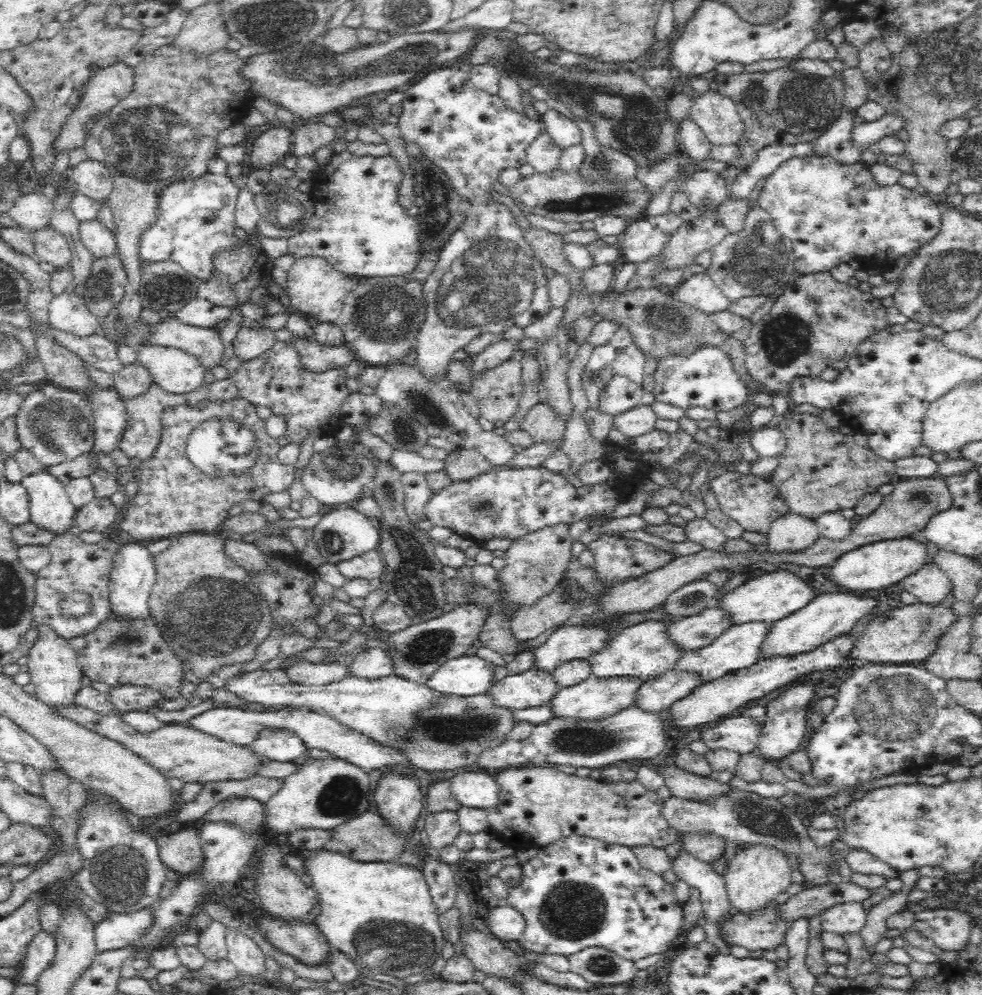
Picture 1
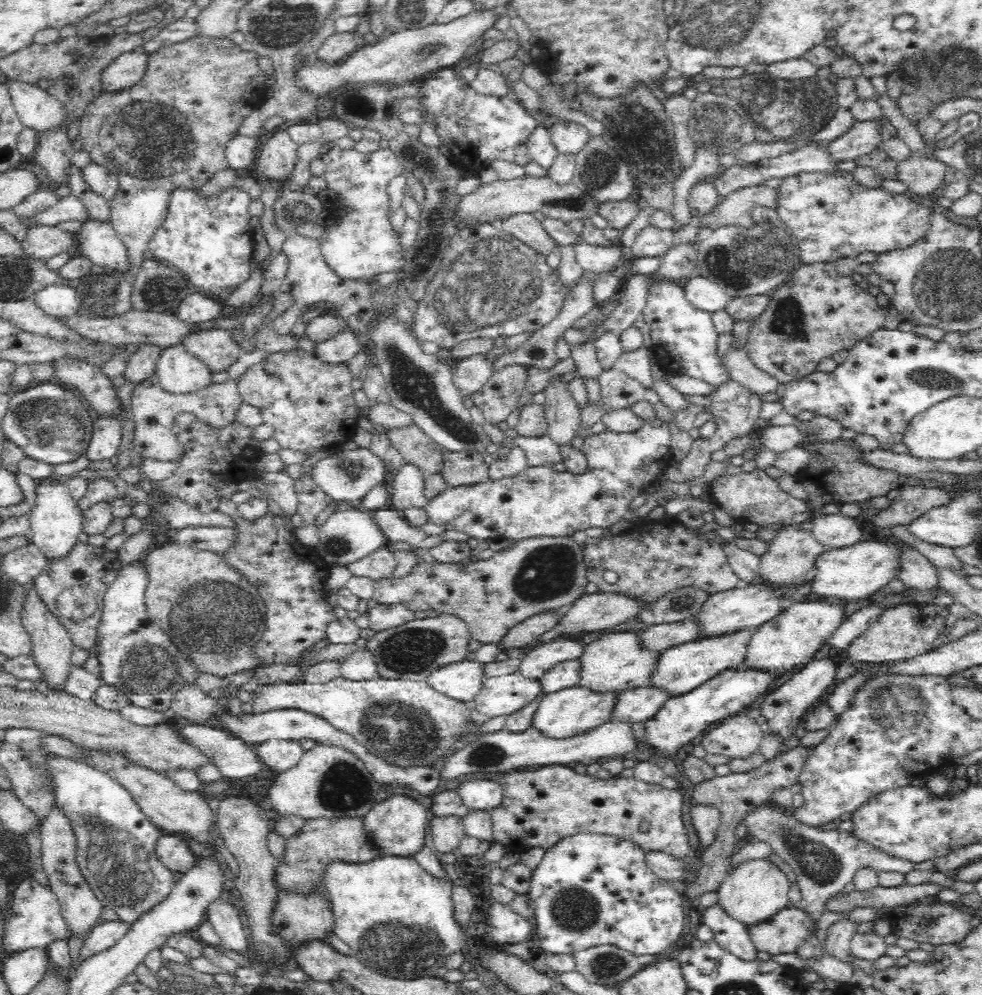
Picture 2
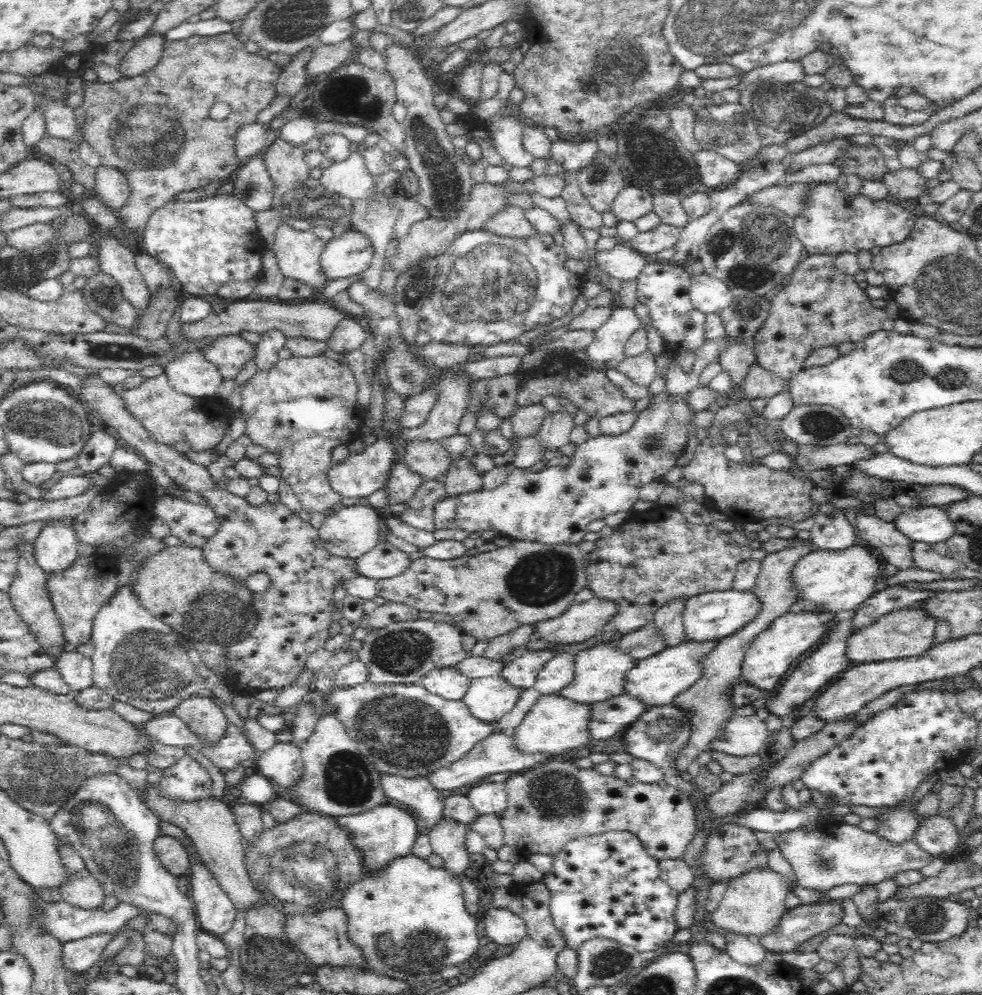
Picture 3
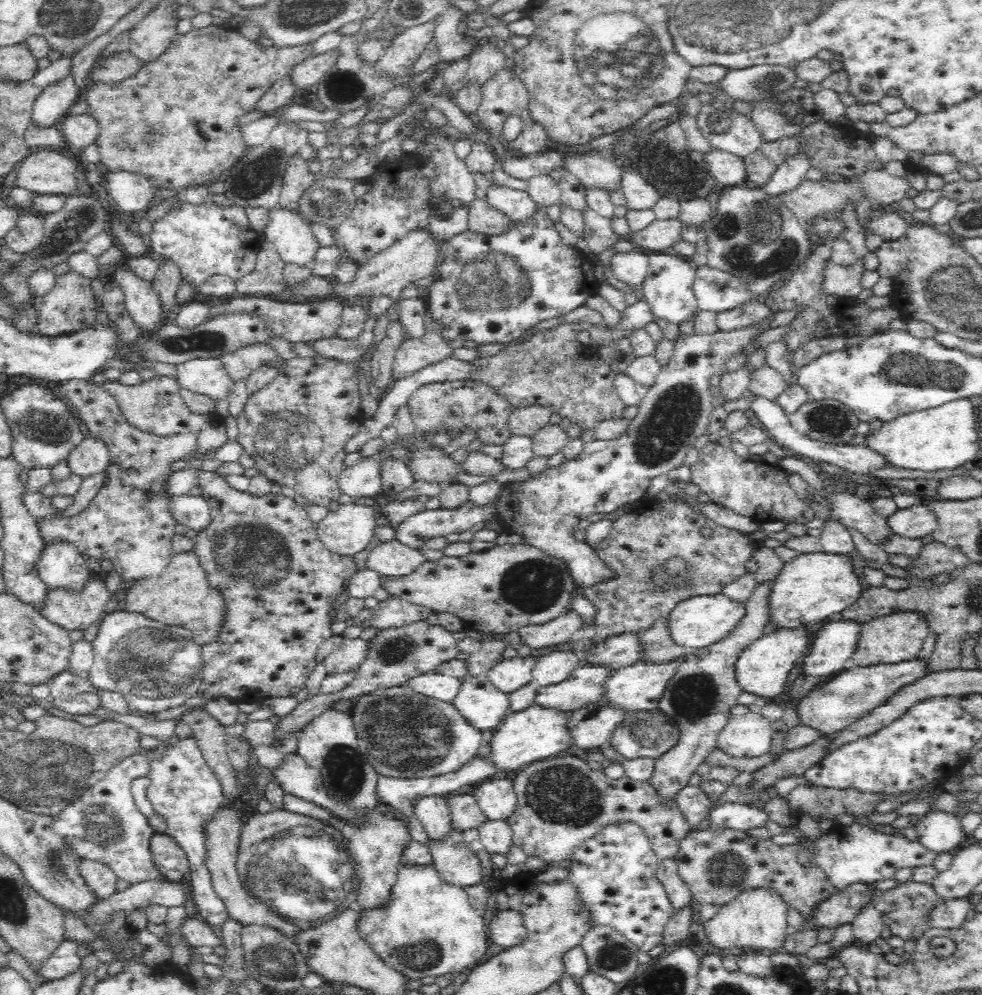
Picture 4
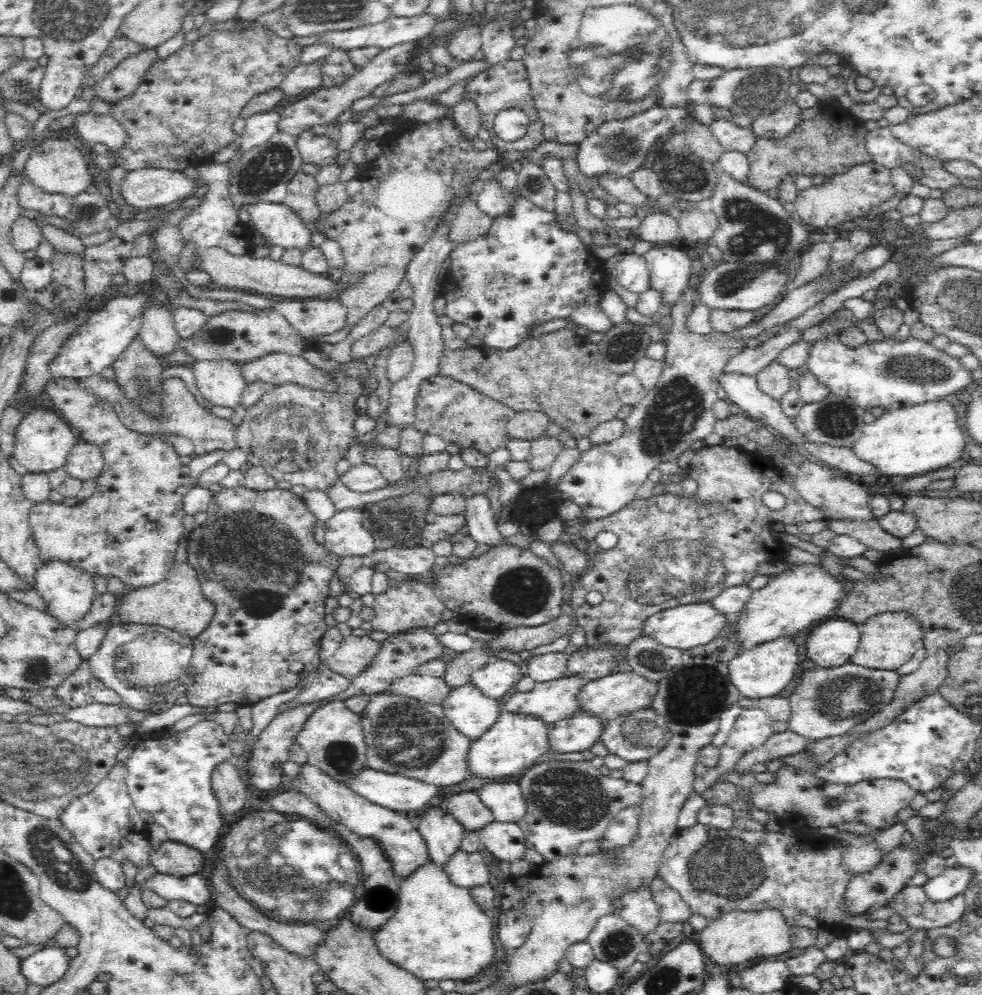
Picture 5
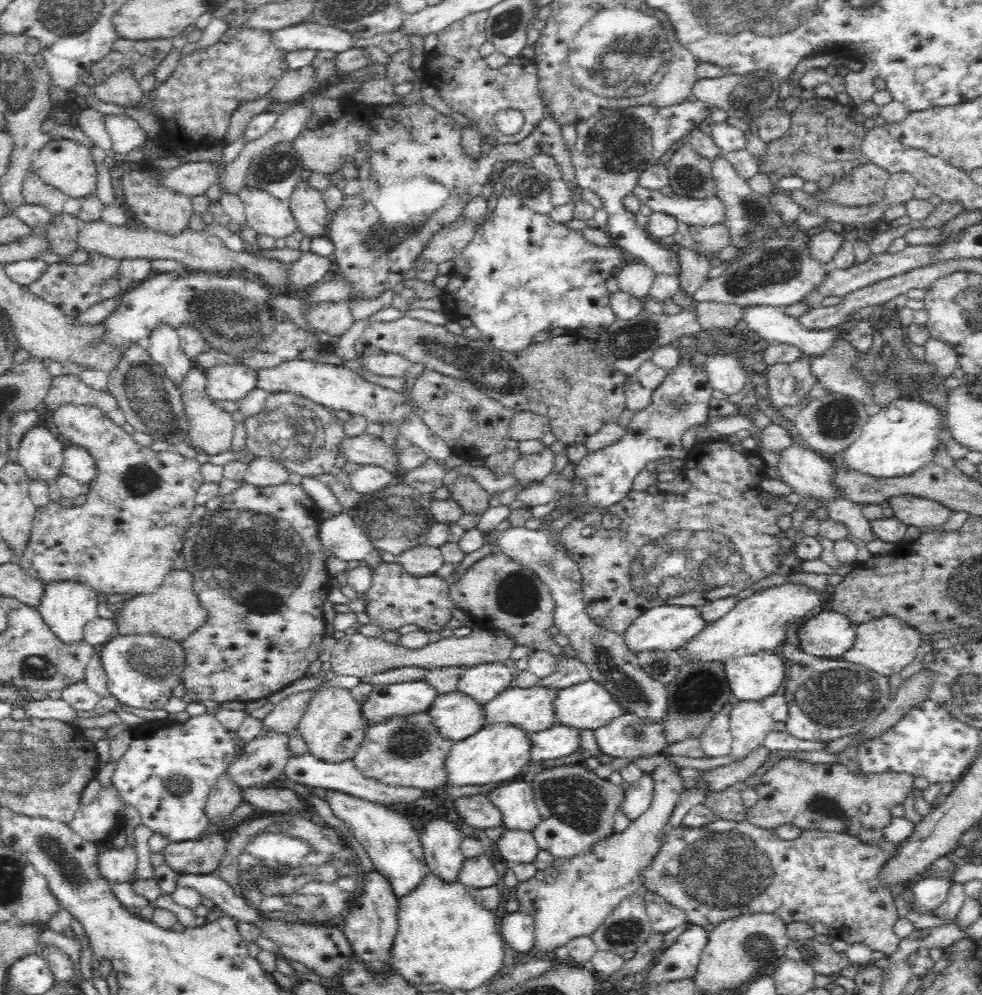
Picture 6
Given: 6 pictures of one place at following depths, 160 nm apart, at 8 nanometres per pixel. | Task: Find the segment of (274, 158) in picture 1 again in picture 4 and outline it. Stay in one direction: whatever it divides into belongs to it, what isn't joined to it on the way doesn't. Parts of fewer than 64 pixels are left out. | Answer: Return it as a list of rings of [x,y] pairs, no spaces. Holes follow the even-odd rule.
[[[296,153],[286,164],[282,182],[278,206],[296,212],[298,200],[316,182],[316,178],[308,169],[308,163]]]

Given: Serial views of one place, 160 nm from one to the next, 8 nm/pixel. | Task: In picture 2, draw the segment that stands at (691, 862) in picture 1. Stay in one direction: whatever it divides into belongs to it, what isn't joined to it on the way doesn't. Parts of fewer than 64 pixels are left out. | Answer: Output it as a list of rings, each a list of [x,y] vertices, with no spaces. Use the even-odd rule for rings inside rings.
[[[719,903],[703,910],[701,922],[711,928],[715,941],[730,954],[745,961],[756,958],[758,950],[750,940],[747,927],[723,914]]]

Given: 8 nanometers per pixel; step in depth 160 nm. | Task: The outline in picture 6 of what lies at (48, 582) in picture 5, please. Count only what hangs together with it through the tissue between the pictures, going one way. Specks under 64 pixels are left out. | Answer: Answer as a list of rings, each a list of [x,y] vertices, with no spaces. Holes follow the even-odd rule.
[[[58,582],[43,583],[43,593],[37,611],[50,627],[59,642],[67,644],[80,643],[83,640],[83,628],[97,615],[98,599],[96,591],[80,583]]]

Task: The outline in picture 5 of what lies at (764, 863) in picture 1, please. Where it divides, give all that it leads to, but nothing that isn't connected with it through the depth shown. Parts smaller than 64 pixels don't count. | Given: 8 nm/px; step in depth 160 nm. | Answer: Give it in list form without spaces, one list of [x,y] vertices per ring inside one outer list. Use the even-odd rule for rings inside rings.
[[[778,909],[761,911],[730,911],[720,918],[710,920],[708,926],[699,931],[702,950],[720,966],[730,968],[748,962],[758,956],[778,956],[792,948],[791,926]]]

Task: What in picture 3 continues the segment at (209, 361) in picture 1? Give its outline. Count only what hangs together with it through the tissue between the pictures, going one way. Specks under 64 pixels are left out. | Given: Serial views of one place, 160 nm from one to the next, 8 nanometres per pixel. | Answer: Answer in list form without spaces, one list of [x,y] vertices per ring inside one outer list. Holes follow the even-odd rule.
[[[240,334],[220,335],[201,350],[206,360],[216,364],[222,379],[234,380],[238,372],[256,355],[256,348]]]

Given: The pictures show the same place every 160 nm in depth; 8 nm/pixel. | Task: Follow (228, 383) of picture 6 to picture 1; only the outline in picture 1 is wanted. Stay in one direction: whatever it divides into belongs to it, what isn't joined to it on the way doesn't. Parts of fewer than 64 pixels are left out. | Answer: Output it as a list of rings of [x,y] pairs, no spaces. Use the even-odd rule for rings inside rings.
[[[165,345],[135,346],[137,360],[149,369],[153,383],[169,394],[187,394],[203,386],[207,368],[195,356]]]

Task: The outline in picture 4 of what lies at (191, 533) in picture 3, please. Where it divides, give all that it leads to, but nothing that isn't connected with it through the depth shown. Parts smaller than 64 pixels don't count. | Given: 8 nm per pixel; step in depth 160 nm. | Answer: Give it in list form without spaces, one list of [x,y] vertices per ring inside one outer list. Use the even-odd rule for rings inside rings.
[[[172,496],[169,511],[178,525],[186,526],[188,530],[197,533],[212,522],[210,507],[202,496]]]

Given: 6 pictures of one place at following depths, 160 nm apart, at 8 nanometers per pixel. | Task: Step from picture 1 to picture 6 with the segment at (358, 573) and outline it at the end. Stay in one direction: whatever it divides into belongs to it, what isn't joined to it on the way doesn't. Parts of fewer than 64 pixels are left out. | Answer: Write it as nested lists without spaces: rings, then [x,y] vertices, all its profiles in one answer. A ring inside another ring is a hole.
[[[426,543],[412,547],[397,556],[396,563],[416,577],[434,575],[444,560],[439,547]]]

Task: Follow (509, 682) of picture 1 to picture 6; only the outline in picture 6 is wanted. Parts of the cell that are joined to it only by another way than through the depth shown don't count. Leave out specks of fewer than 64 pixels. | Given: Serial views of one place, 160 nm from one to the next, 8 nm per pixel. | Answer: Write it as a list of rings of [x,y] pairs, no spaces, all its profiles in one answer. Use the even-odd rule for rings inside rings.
[[[455,690],[436,696],[431,701],[427,714],[435,727],[436,735],[456,743],[473,736],[486,726],[481,714],[482,708],[483,705]]]

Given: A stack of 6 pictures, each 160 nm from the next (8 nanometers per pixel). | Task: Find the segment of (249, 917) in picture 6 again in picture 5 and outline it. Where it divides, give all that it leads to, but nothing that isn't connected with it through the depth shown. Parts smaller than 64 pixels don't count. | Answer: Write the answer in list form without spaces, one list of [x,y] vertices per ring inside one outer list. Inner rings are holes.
[[[157,873],[152,878],[140,883],[139,889],[156,892],[158,896],[167,901],[183,900],[196,906],[206,905],[212,894],[210,884],[199,874],[180,878]]]

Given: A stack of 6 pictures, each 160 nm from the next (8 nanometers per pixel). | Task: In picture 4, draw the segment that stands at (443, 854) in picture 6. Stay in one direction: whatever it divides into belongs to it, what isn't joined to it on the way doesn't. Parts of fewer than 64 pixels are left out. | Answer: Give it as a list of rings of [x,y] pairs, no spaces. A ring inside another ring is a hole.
[[[428,796],[414,804],[414,814],[428,833],[429,840],[443,839],[451,828],[451,814],[442,796]]]

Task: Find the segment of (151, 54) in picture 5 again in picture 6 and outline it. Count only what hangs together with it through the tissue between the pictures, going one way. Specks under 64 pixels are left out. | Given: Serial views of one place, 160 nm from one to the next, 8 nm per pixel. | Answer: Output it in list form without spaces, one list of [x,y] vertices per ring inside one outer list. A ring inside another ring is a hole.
[[[124,69],[111,74],[104,82],[93,87],[91,92],[102,102],[136,107],[144,94],[138,84],[139,80],[132,75],[132,71]]]

